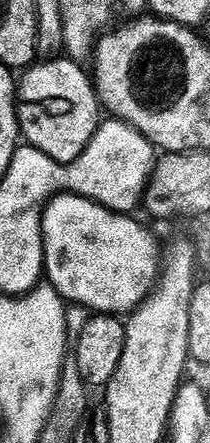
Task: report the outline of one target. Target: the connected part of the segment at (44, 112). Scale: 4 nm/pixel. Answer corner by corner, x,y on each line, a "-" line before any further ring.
68,59
37,64
23,75
18,85
21,136
31,146
64,165
75,162
86,151
102,122
102,105
91,76
89,79
78,64

